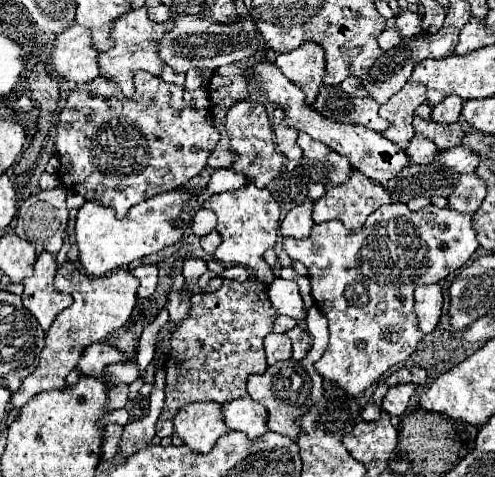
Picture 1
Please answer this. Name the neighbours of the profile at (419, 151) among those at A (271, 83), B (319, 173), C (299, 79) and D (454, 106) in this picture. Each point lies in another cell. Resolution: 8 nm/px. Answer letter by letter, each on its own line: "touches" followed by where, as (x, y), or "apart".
A: touches (408, 155)
B: apart
C: apart
D: apart

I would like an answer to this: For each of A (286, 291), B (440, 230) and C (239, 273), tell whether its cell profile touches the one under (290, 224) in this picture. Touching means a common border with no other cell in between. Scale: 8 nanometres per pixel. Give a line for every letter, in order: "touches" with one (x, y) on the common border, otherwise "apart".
A: apart
B: touches (301, 238)
C: apart

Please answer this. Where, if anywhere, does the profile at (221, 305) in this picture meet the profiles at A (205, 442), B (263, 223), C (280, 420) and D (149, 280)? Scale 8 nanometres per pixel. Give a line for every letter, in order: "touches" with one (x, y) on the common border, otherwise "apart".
A: touches (191, 403)
B: touches (260, 280)
C: touches (250, 376)
D: apart

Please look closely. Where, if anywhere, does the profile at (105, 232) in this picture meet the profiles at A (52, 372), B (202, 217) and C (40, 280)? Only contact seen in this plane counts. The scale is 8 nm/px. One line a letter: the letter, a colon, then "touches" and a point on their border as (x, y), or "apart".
A: touches (105, 273)
B: touches (192, 217)
C: apart

